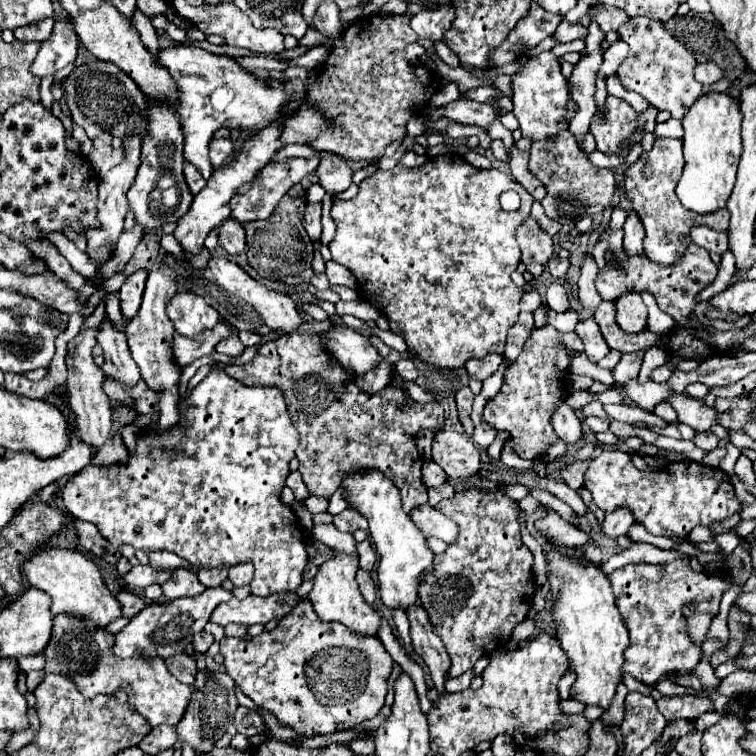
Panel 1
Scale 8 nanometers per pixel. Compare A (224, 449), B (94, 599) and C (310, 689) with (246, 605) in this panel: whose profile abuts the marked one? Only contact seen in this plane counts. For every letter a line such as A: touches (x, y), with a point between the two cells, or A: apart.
A: touches (273, 594)
B: apart
C: touches (291, 610)

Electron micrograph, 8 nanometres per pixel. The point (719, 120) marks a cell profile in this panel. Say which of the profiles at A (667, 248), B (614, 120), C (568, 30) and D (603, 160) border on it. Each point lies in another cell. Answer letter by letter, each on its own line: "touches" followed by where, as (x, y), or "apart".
A: touches (677, 184)
B: apart
C: apart
D: apart

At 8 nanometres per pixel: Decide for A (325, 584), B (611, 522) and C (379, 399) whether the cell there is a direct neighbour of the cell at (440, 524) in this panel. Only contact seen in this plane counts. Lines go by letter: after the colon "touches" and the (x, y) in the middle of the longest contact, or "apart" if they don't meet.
A: apart
B: apart
C: touches (417, 506)

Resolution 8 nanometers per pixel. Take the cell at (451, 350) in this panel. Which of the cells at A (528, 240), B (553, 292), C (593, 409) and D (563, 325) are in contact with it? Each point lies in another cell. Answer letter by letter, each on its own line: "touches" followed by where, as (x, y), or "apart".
A: touches (517, 240)
B: apart
C: apart
D: apart

